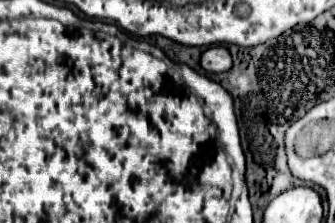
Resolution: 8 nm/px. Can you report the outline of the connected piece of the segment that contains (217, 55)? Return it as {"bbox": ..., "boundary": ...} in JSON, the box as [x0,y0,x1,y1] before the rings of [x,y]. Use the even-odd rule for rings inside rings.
{"bbox":[200,47,232,73],"boundary":[[[210,47],[202,53],[200,67],[210,73],[224,73],[232,67],[232,57],[224,47]]]}

